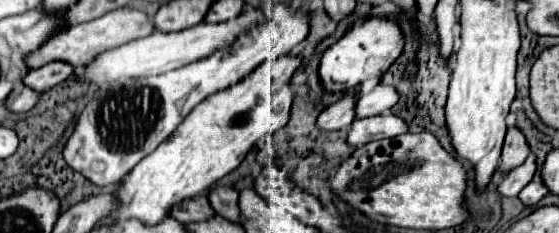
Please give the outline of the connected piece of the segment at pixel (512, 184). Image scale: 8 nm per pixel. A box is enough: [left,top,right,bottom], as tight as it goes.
[498,154,536,198]

